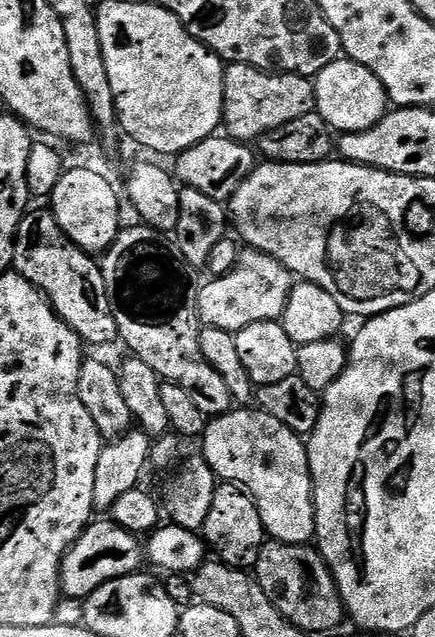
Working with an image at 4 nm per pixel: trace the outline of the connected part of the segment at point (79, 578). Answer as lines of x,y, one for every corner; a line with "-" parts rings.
111,519
93,520
82,535
68,548
68,554
60,565
60,592
65,597
87,599
98,587
114,579
122,579
131,573
141,572
146,553
138,542
137,534
128,533

